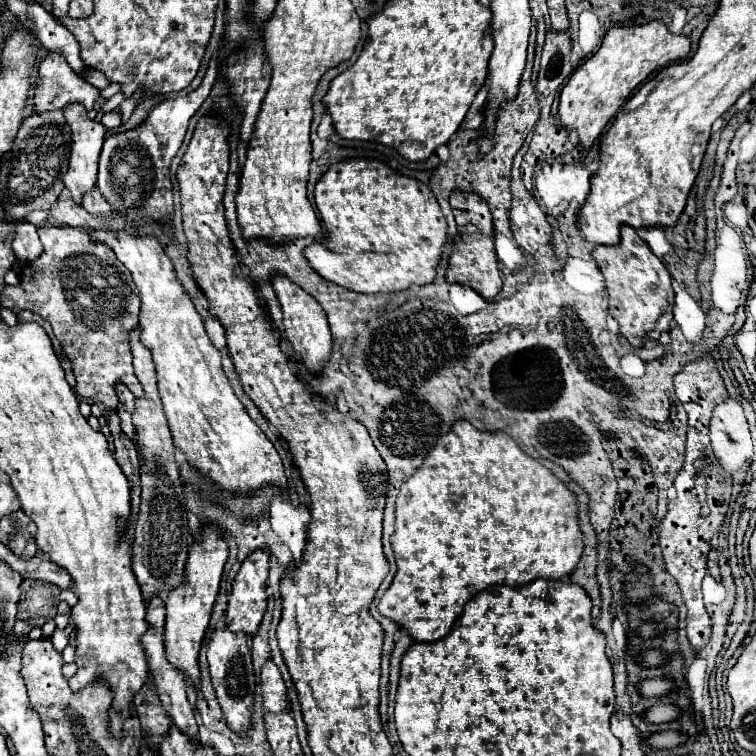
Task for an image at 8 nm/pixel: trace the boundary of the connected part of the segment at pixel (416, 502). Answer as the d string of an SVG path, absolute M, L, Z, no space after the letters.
M457 421L453 425L453 429L447 435L443 435L439 439L439 443L435 445L435 449L425 457L425 461L417 469L417 473L411 475L401 485L395 513L397 513L397 523L395 523L395 531L391 535L391 547L393 547L393 553L397 559L397 573L395 573L391 587L383 593L377 609L383 617L399 623L411 635L411 639L415 639L419 643L433 643L433 641L443 639L451 631L451 625L459 617L459 613L463 613L465 603L471 597L475 597L475 593L479 593L491 585L521 587L521 585L527 585L535 579L555 579L557 581L557 579L569 575L575 569L575 565L579 563L579 557L581 557L583 547L585 547L583 539L581 539L579 525L577 525L575 495L549 469L545 469L541 463L537 463L535 459L525 455L507 433L483 433L483 431L477 431L467 421Z

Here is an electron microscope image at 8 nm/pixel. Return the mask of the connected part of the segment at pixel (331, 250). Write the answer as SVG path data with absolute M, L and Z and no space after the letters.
M347 159L329 167L315 185L315 203L327 229L327 251L307 251L307 261L325 279L355 293L395 293L411 285L427 285L435 279L435 269L447 241L445 215L431 189L411 177L403 177L379 161Z

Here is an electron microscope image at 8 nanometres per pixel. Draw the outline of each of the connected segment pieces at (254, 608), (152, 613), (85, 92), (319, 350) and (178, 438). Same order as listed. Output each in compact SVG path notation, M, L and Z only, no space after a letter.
M253 551L243 561L229 595L225 611L227 629L255 635L267 607L267 573L269 551Z
M151 597L151 601L147 603L147 623L149 623L149 629L147 633L143 633L141 637L141 645L147 653L147 663L149 663L149 671L155 679L155 685L157 685L157 691L159 691L159 699L163 703L163 707L167 709L171 721L187 735L191 737L197 737L199 739L199 731L197 731L197 723L195 723L195 715L193 715L193 707L191 703L187 701L187 695L185 695L185 687L187 687L187 681L185 681L185 675L177 669L173 669L173 665L167 661L165 657L165 649L163 649L163 621L165 621L165 605L161 601L161 597Z
M49 51L39 63L39 83L33 95L33 113L63 109L69 103L83 103L89 111L99 99L99 89L79 77L61 51Z
M275 273L271 283L273 283L277 299L283 307L285 337L291 341L297 357L305 363L307 369L321 371L323 363L329 361L329 355L331 355L331 333L329 333L329 323L327 323L325 311L321 309L321 305L307 291L303 291L299 285L295 285L289 277L283 277L281 273Z
M101 229L95 235L103 243L107 243L117 259L131 271L131 277L139 289L141 297L141 341L143 345L153 353L153 363L159 377L159 395L163 401L163 409L173 433L175 447L181 449L187 457L187 461L199 469L203 475L213 479L217 485L221 485L229 493L249 493L263 485L281 485L287 487L287 477L283 471L283 463L279 453L275 451L273 443L265 437L265 433L257 427L257 423L249 417L243 403L235 395L223 365L221 365L221 351L213 347L203 319L197 313L189 293L181 285L181 281L175 275L173 261L167 257L163 245L153 235L135 235L125 231L113 231L113 229Z

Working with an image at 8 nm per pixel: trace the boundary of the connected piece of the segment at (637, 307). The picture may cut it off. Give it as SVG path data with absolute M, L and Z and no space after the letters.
M621 227L621 243L615 247L599 245L591 253L605 275L605 285L609 291L609 313L619 323L619 333L635 347L641 347L645 341L633 339L647 339L651 331L657 329L659 317L665 311L671 311L675 303L675 293L671 287L671 275L665 269L663 261L649 249L649 245L635 233L633 227Z

